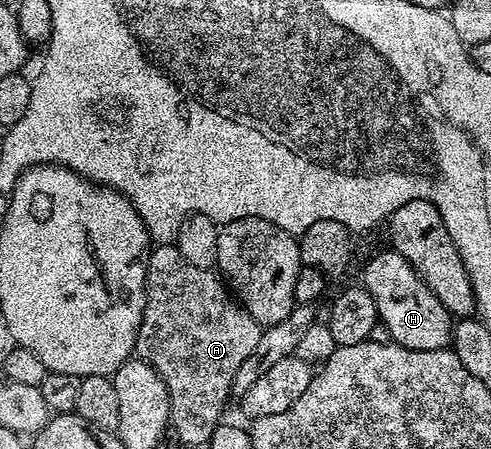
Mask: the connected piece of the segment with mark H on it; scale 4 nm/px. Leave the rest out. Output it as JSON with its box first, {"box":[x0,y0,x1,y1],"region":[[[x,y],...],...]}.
{"box":[362,249,453,351],"region":[[[391,249],[378,252],[364,267],[362,286],[368,290],[370,297],[374,297],[378,320],[388,330],[387,338],[391,342],[415,351],[442,351],[451,344],[453,315],[424,284],[402,253]]]}

